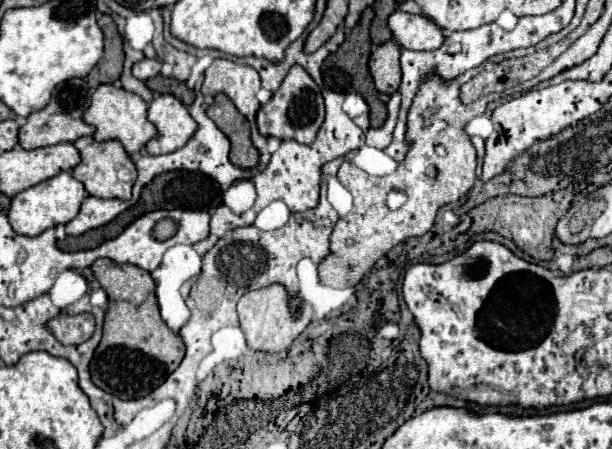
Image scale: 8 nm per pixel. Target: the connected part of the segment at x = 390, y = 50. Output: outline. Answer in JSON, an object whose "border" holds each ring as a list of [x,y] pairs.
{"border":[[[391,40],[375,48],[369,58],[369,70],[381,94],[391,96],[399,90],[399,84],[401,84],[399,56],[401,56],[401,48]]]}

